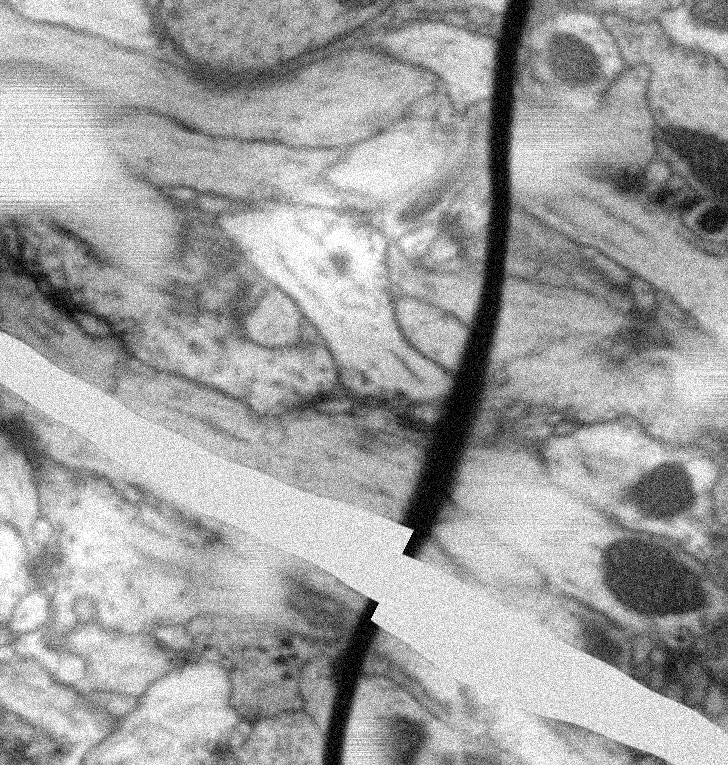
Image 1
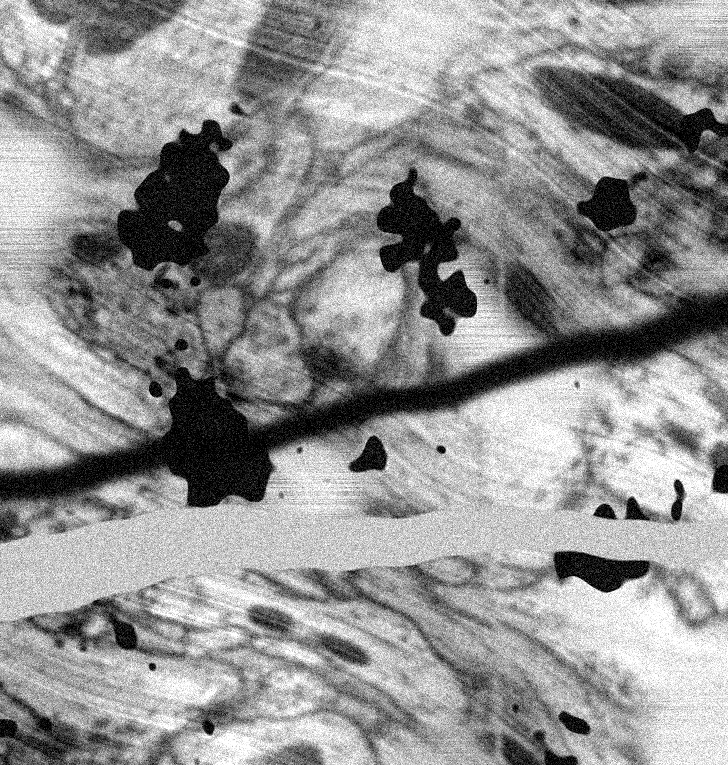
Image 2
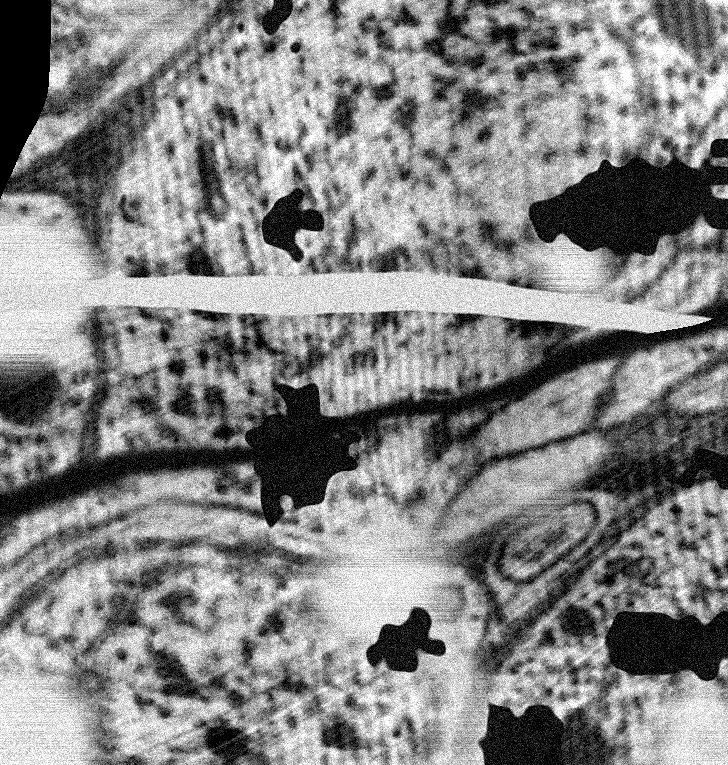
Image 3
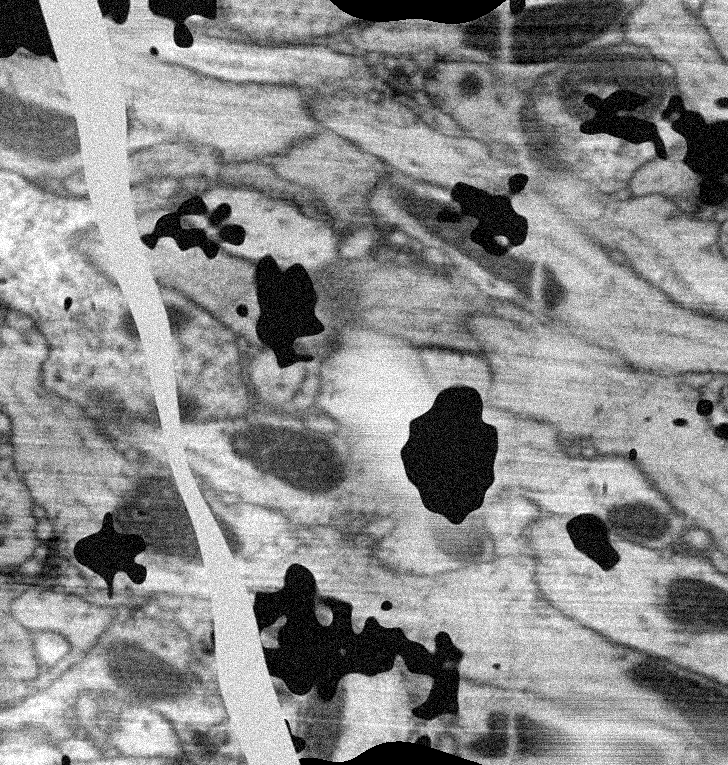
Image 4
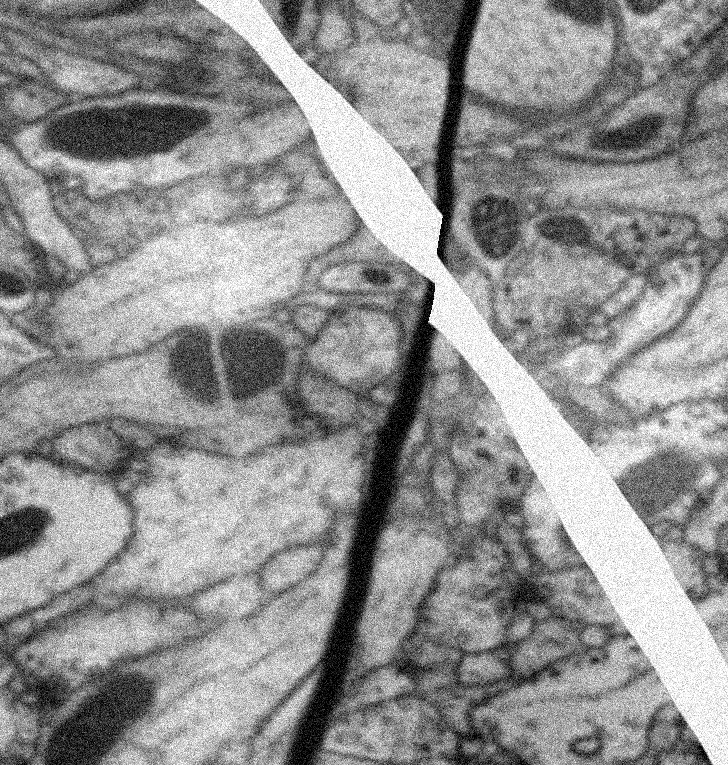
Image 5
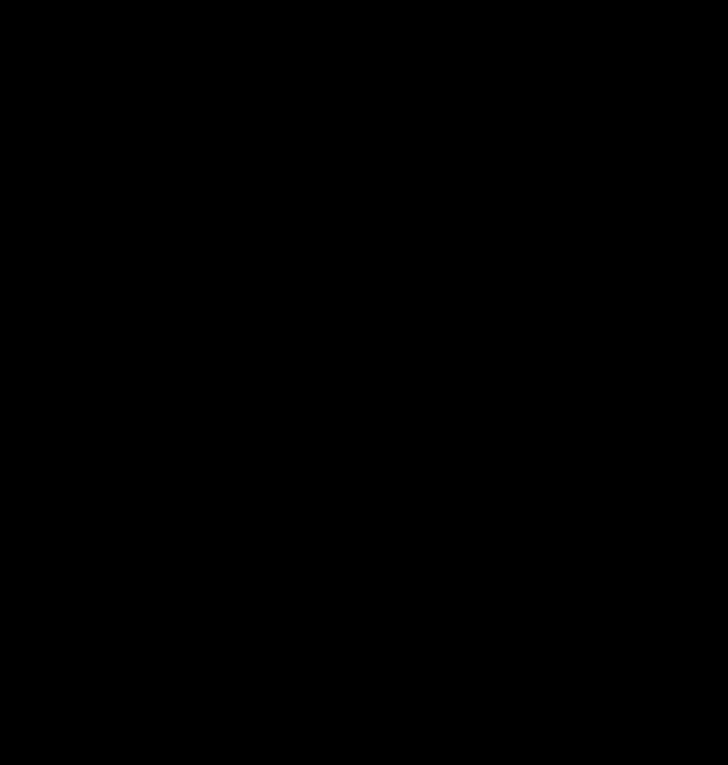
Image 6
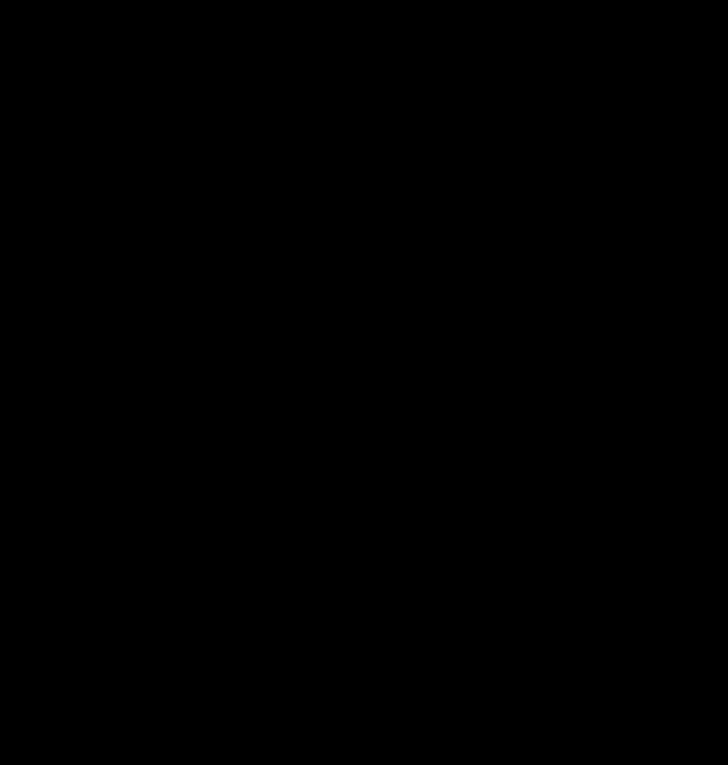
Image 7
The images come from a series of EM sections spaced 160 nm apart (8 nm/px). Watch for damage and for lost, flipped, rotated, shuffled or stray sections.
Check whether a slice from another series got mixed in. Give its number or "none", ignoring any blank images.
3

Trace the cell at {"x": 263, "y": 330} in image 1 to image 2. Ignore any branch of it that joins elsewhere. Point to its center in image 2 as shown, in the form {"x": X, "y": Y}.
{"x": 219, "y": 315}

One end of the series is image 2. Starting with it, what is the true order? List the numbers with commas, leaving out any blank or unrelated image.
2, 5, 1, 4

